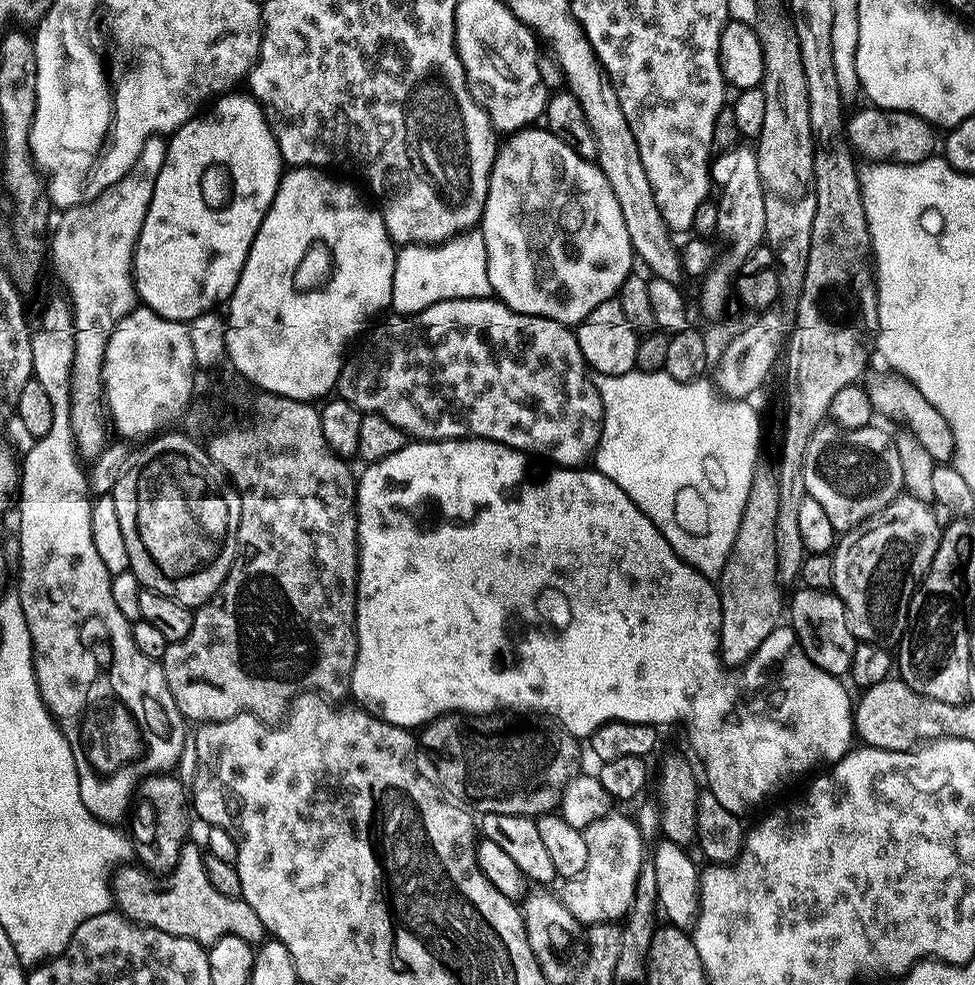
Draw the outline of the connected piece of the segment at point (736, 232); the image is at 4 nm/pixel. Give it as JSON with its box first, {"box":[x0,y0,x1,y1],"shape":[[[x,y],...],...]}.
{"box":[700,147,766,316],"shape":[[[751,147],[732,148],[717,155],[710,164],[710,176],[713,181],[724,180],[724,189],[720,192],[720,200],[716,204],[718,210],[718,226],[715,235],[729,240],[728,249],[719,253],[718,259],[708,269],[703,277],[704,289],[700,292],[700,304],[708,316],[716,316],[728,304],[730,289],[734,284],[734,277],[745,267],[744,259],[765,243],[766,210],[764,209],[764,187],[758,174],[756,153]]]}

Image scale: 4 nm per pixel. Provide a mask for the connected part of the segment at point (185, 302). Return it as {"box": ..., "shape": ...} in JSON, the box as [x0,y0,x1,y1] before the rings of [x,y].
{"box":[132,94,282,322],"shape":[[[250,94],[236,95],[221,95],[211,105],[211,107],[213,106],[212,109],[209,107],[207,110],[201,111],[171,133],[166,150],[166,162],[162,166],[162,174],[158,174],[158,182],[154,182],[154,198],[150,198],[150,206],[146,210],[146,222],[142,222],[142,230],[136,243],[136,253],[132,259],[132,274],[136,282],[137,297],[142,301],[143,307],[154,310],[162,318],[187,322],[198,318],[198,314],[213,311],[217,306],[223,305],[230,299],[232,291],[238,286],[238,278],[246,266],[250,246],[262,226],[262,218],[266,218],[266,214],[274,202],[274,194],[280,185],[282,161],[276,134],[269,126],[259,100],[255,100]]]}

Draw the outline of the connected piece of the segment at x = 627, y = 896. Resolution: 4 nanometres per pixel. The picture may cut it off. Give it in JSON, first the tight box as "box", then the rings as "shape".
{"box":[562,814,646,926],"shape":[[[609,814],[601,818],[600,821],[594,822],[588,828],[585,828],[583,833],[586,838],[586,850],[588,851],[586,870],[581,876],[571,877],[565,883],[568,885],[565,886],[564,892],[562,891],[564,905],[568,907],[570,914],[574,914],[574,918],[584,926],[623,921],[632,908],[632,903],[636,898],[636,883],[640,878],[640,870],[646,864],[646,860],[644,860],[645,837],[637,828],[635,819],[628,817],[627,820],[626,817],[616,816],[616,814]]]}

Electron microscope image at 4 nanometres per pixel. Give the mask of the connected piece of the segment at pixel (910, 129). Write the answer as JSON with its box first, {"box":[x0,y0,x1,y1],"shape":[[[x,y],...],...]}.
{"box":[846,106,938,164],"shape":[[[867,106],[861,112],[852,115],[846,122],[846,135],[849,145],[872,162],[891,162],[893,164],[917,164],[933,159],[938,148],[937,129],[922,118],[909,112],[899,112],[889,108]]]}

